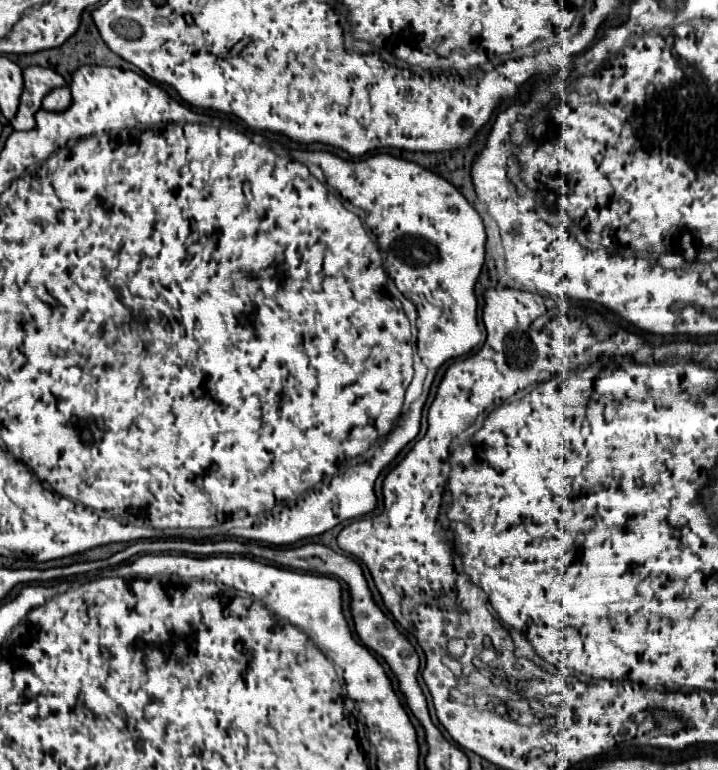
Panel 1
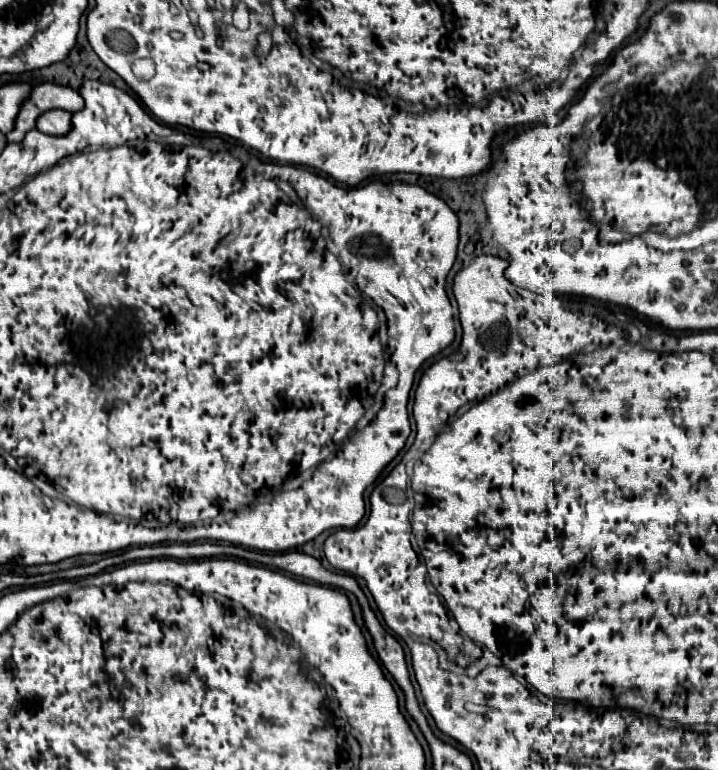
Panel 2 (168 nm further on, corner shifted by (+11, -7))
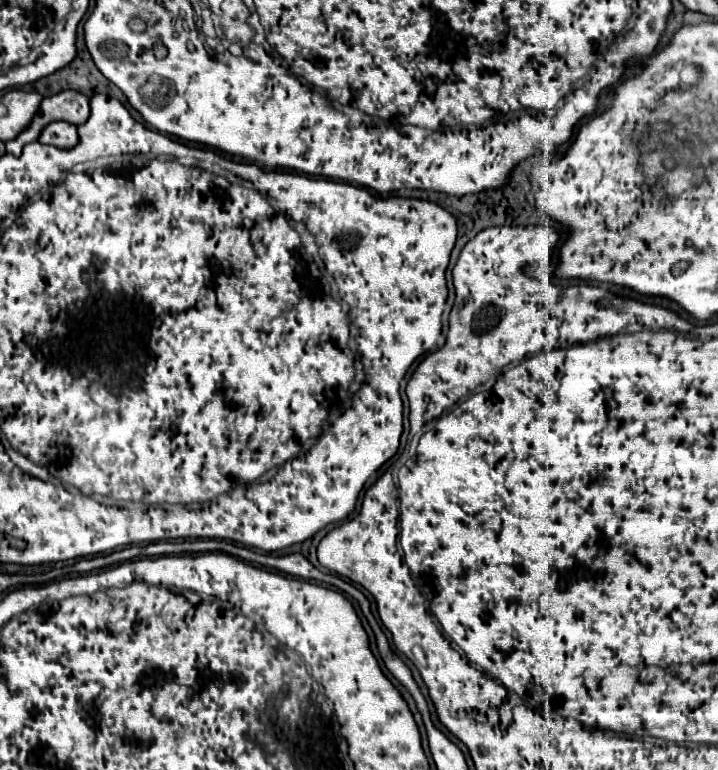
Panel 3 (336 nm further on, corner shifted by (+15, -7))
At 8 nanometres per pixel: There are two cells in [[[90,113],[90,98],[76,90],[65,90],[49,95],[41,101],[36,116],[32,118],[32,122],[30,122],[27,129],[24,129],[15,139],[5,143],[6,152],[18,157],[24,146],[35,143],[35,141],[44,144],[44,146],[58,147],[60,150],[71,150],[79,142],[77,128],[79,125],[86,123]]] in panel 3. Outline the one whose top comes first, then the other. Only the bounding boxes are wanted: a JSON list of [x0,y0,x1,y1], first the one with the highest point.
[[5,90,90,157],[38,121,79,150]]

